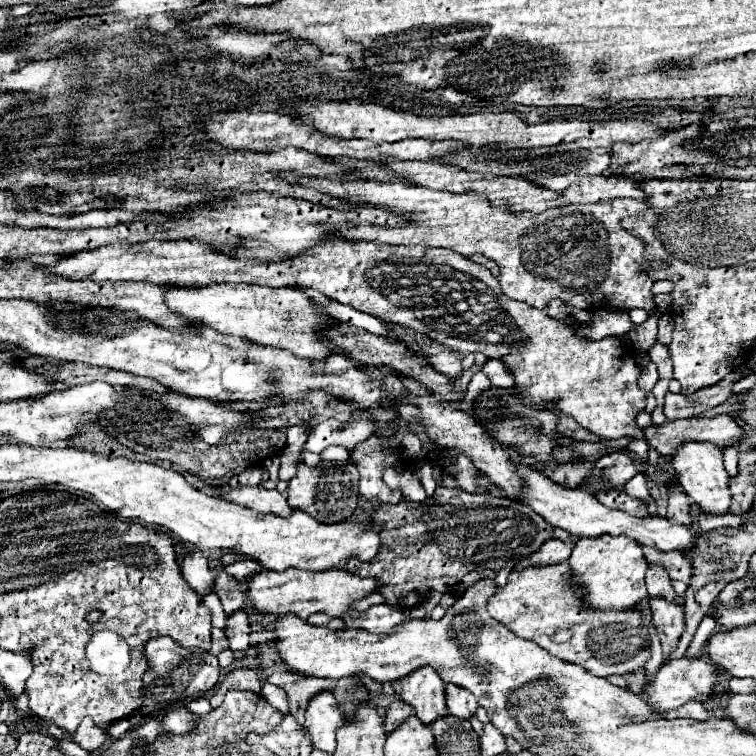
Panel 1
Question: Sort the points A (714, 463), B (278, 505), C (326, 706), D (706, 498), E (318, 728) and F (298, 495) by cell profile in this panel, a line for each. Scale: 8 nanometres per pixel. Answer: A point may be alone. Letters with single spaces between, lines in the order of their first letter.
A D
B
C E
F

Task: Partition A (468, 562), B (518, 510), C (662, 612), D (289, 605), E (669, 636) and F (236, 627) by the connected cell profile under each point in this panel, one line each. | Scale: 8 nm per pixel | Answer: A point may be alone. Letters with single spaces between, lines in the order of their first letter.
A B
C E
D
F

